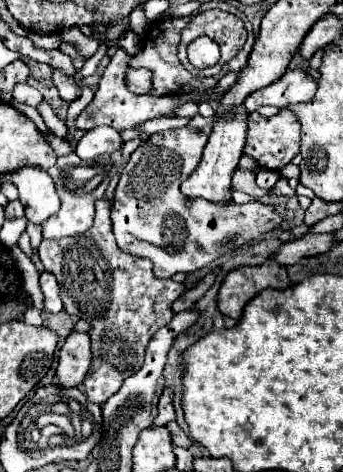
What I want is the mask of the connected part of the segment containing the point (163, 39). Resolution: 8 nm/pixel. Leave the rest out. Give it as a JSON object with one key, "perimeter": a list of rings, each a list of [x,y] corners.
{"perimeter":[[[184,17],[184,19],[160,19],[160,21],[154,21],[150,25],[150,29],[146,31],[146,39],[144,39],[144,45],[142,45],[142,51],[138,55],[134,55],[130,59],[130,67],[136,69],[136,67],[146,67],[154,73],[152,77],[152,89],[150,89],[150,95],[182,95],[182,93],[190,93],[194,89],[212,89],[220,79],[220,77],[194,77],[186,71],[186,67],[178,61],[178,45],[180,45],[180,33],[182,29],[190,23],[190,17]]]}

